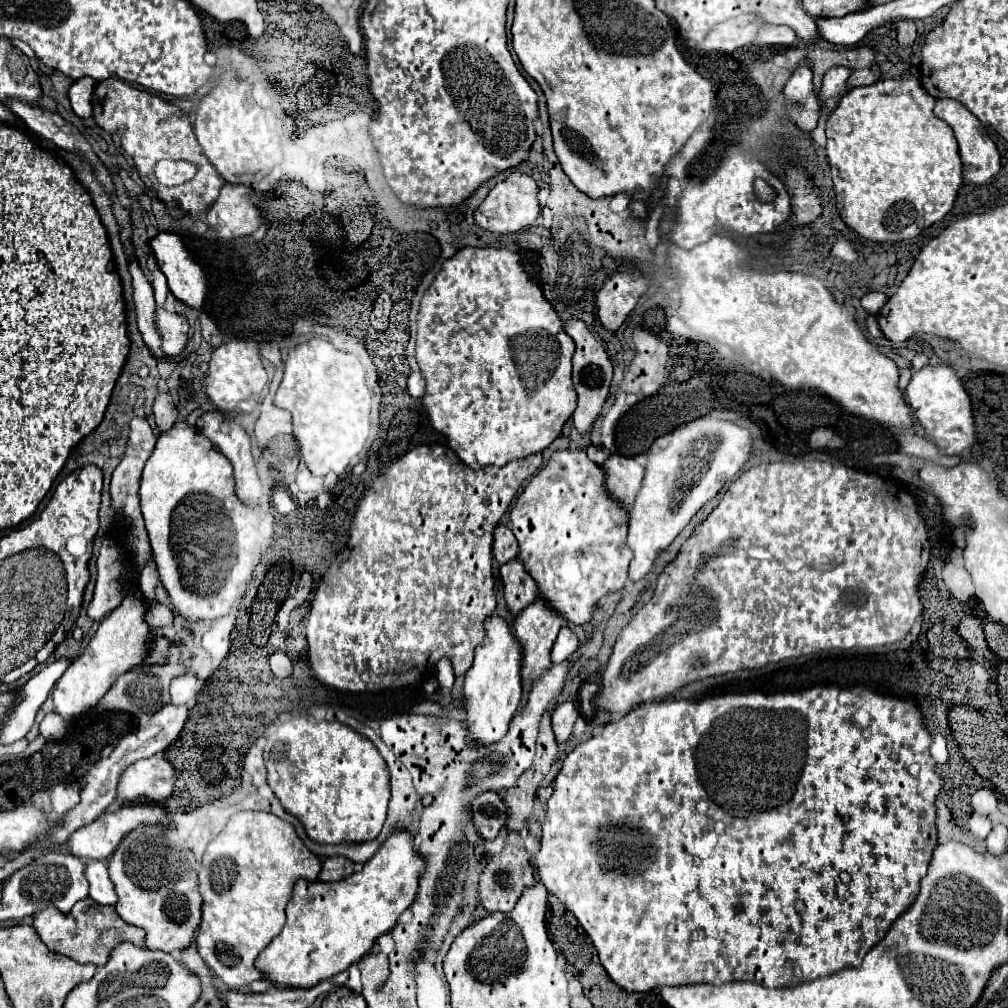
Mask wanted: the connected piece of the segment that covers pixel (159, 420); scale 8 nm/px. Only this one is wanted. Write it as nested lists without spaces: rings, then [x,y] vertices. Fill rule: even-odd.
[[[157,393],[153,401],[153,415],[159,431],[167,431],[173,427],[173,423],[177,421],[177,409],[169,393]]]

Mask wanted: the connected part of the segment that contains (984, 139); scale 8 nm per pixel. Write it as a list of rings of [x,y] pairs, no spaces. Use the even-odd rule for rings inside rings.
[[[937,99],[935,103],[935,109],[933,113],[943,119],[955,133],[957,141],[959,141],[959,155],[961,155],[961,161],[963,161],[963,183],[965,185],[983,185],[983,183],[989,183],[1001,169],[1001,159],[999,159],[999,151],[997,151],[997,145],[989,139],[983,123],[973,117],[959,101],[955,99]]]

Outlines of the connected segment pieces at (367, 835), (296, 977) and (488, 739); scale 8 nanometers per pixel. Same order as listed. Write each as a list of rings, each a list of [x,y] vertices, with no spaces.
[[[289,717],[267,731],[267,783],[317,843],[361,843],[379,835],[389,803],[389,769],[377,747],[337,721]]]
[[[397,827],[363,865],[361,873],[333,883],[299,879],[293,899],[287,903],[287,923],[281,935],[257,957],[257,969],[285,987],[313,987],[345,971],[369,953],[375,939],[389,933],[401,913],[413,905],[421,869],[425,869],[425,857],[417,853],[413,835]]]
[[[495,611],[485,621],[485,639],[479,647],[475,647],[473,665],[465,675],[465,711],[471,739],[487,745],[507,733],[509,721],[517,713],[523,697],[521,657],[521,643],[509,623]]]

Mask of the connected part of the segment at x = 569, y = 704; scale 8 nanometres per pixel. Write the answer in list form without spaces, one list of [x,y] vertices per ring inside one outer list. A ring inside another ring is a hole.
[[[565,701],[555,709],[555,713],[553,713],[553,731],[555,731],[557,741],[565,743],[571,737],[571,731],[573,731],[573,725],[575,725],[577,717],[579,717],[579,711],[577,711],[573,701]]]

